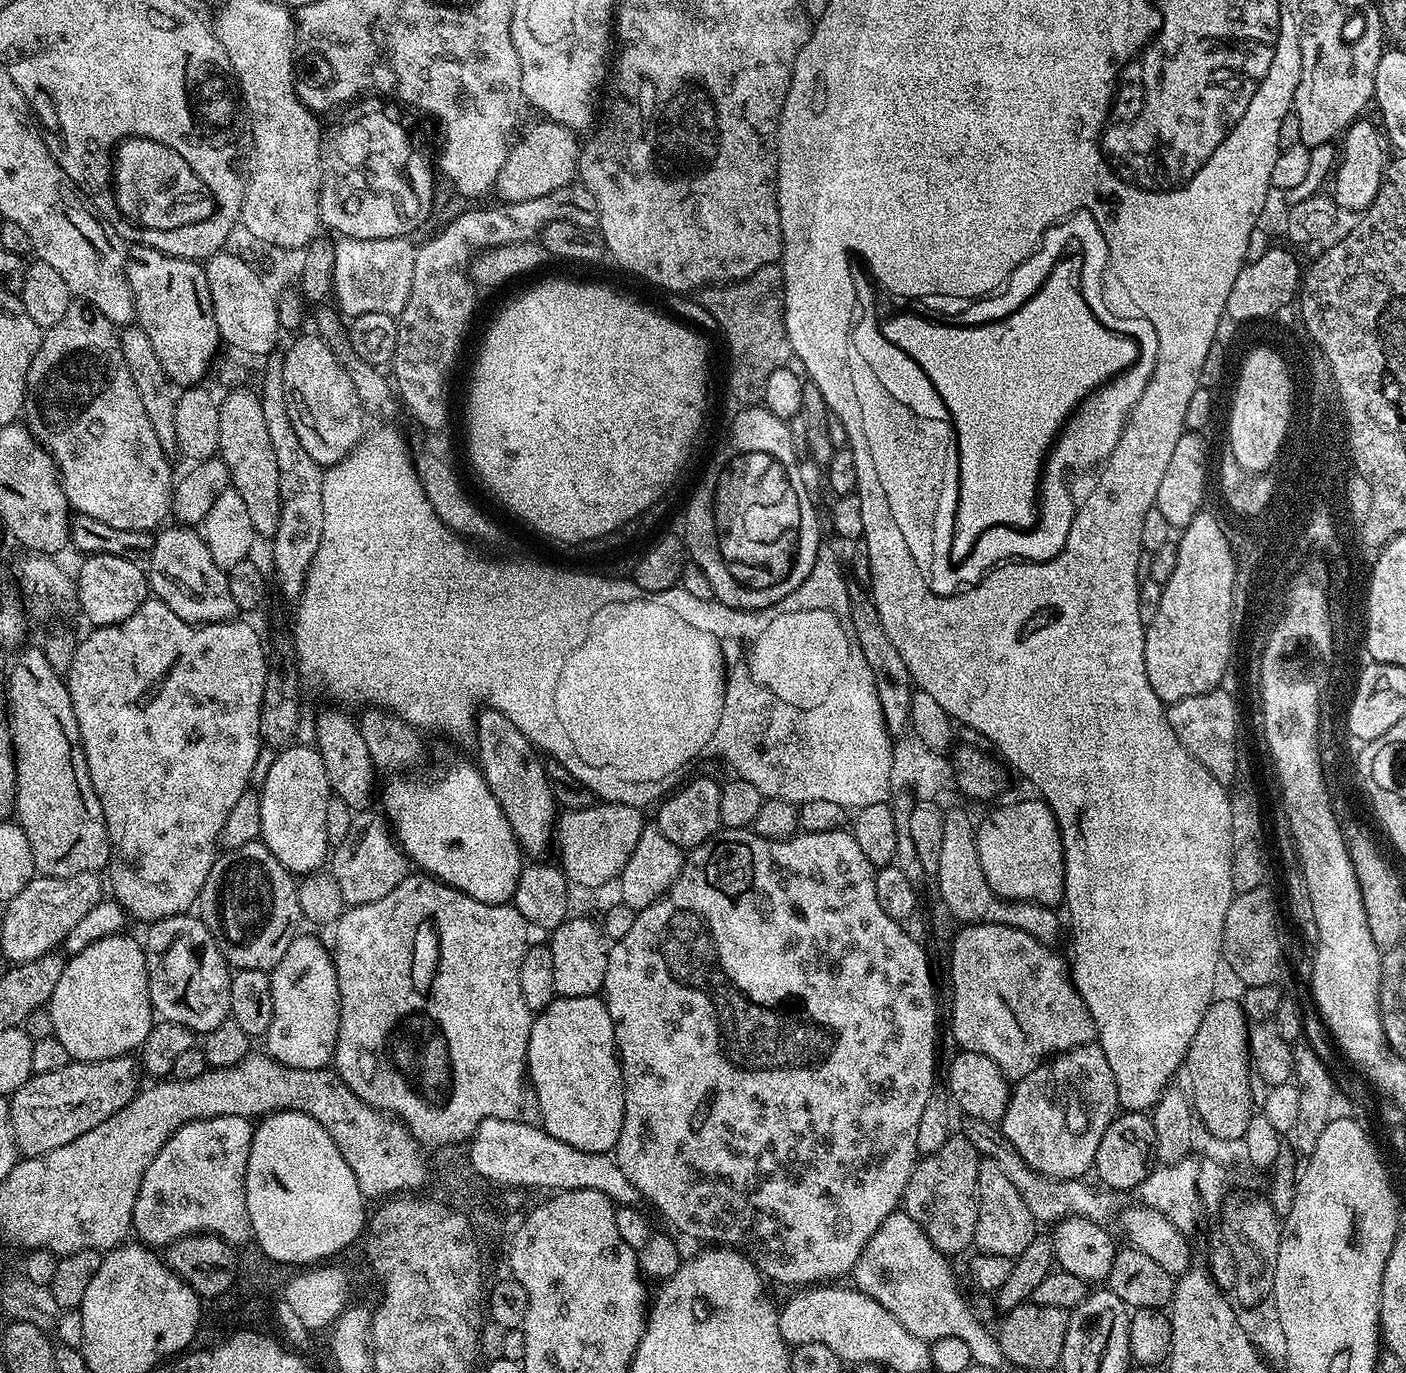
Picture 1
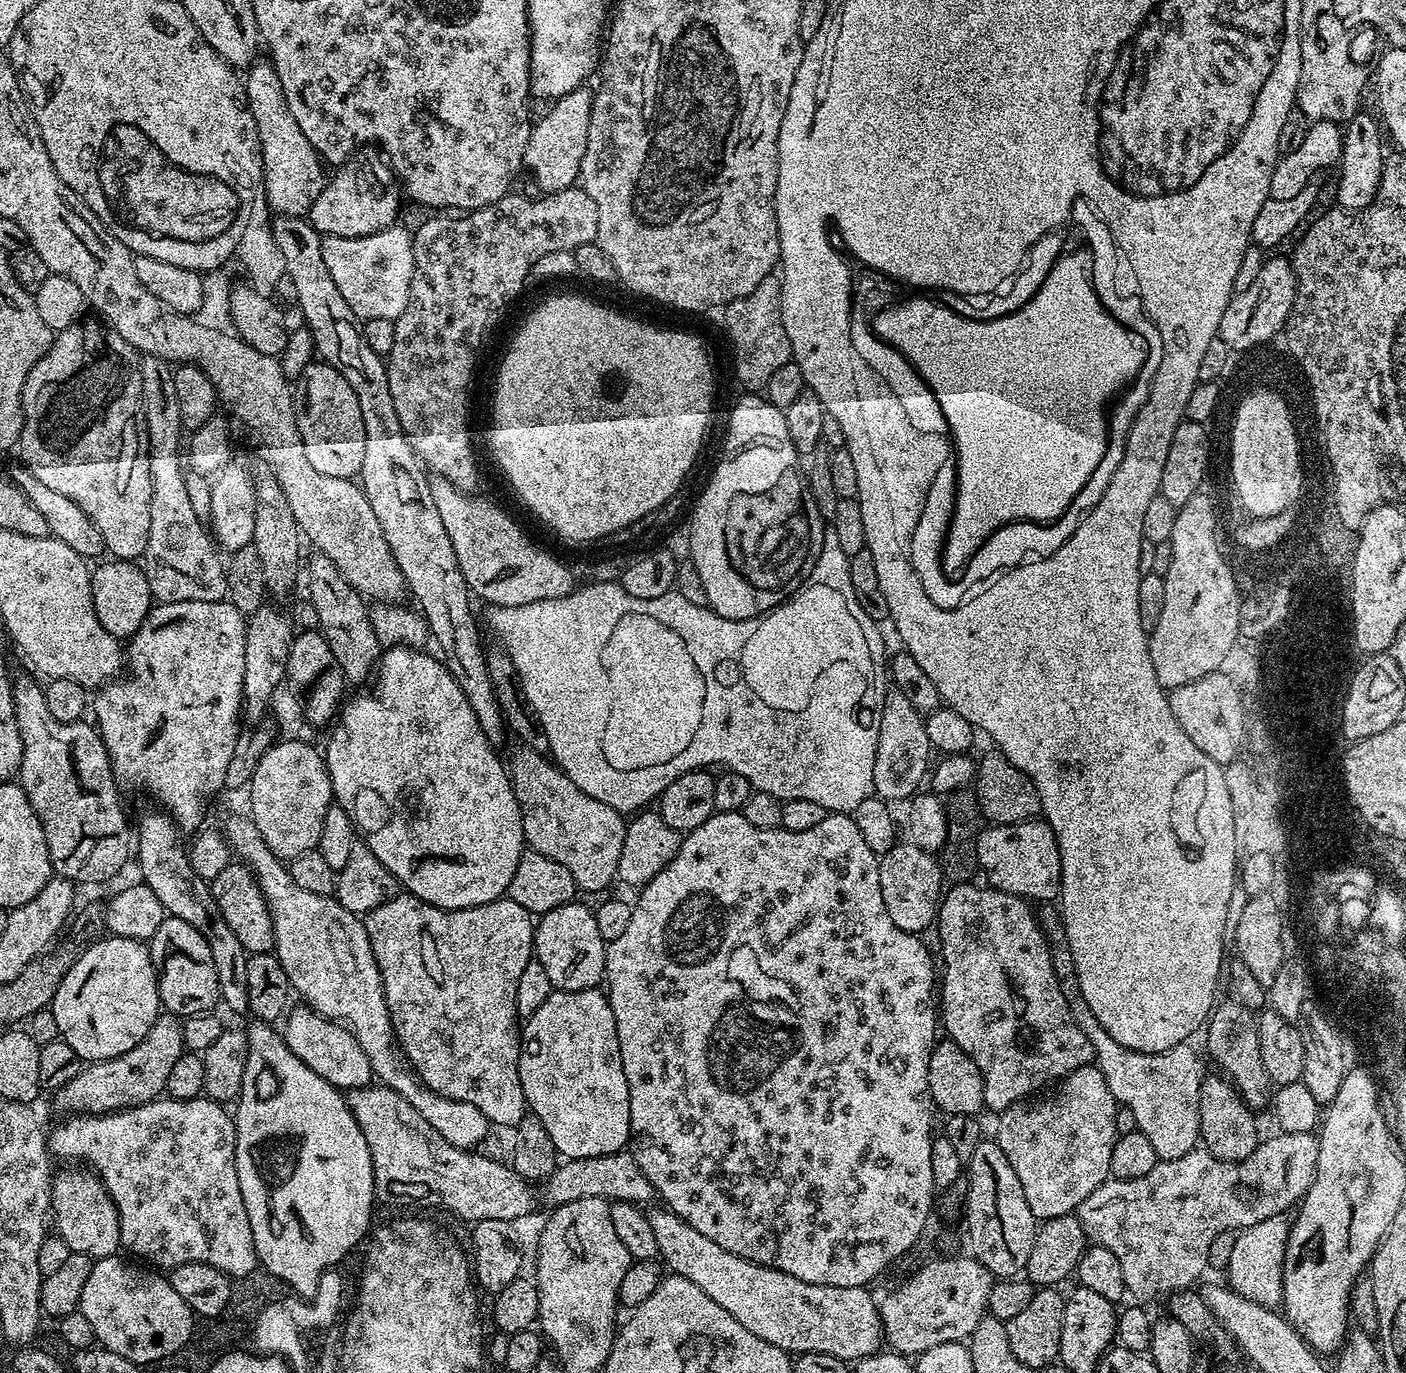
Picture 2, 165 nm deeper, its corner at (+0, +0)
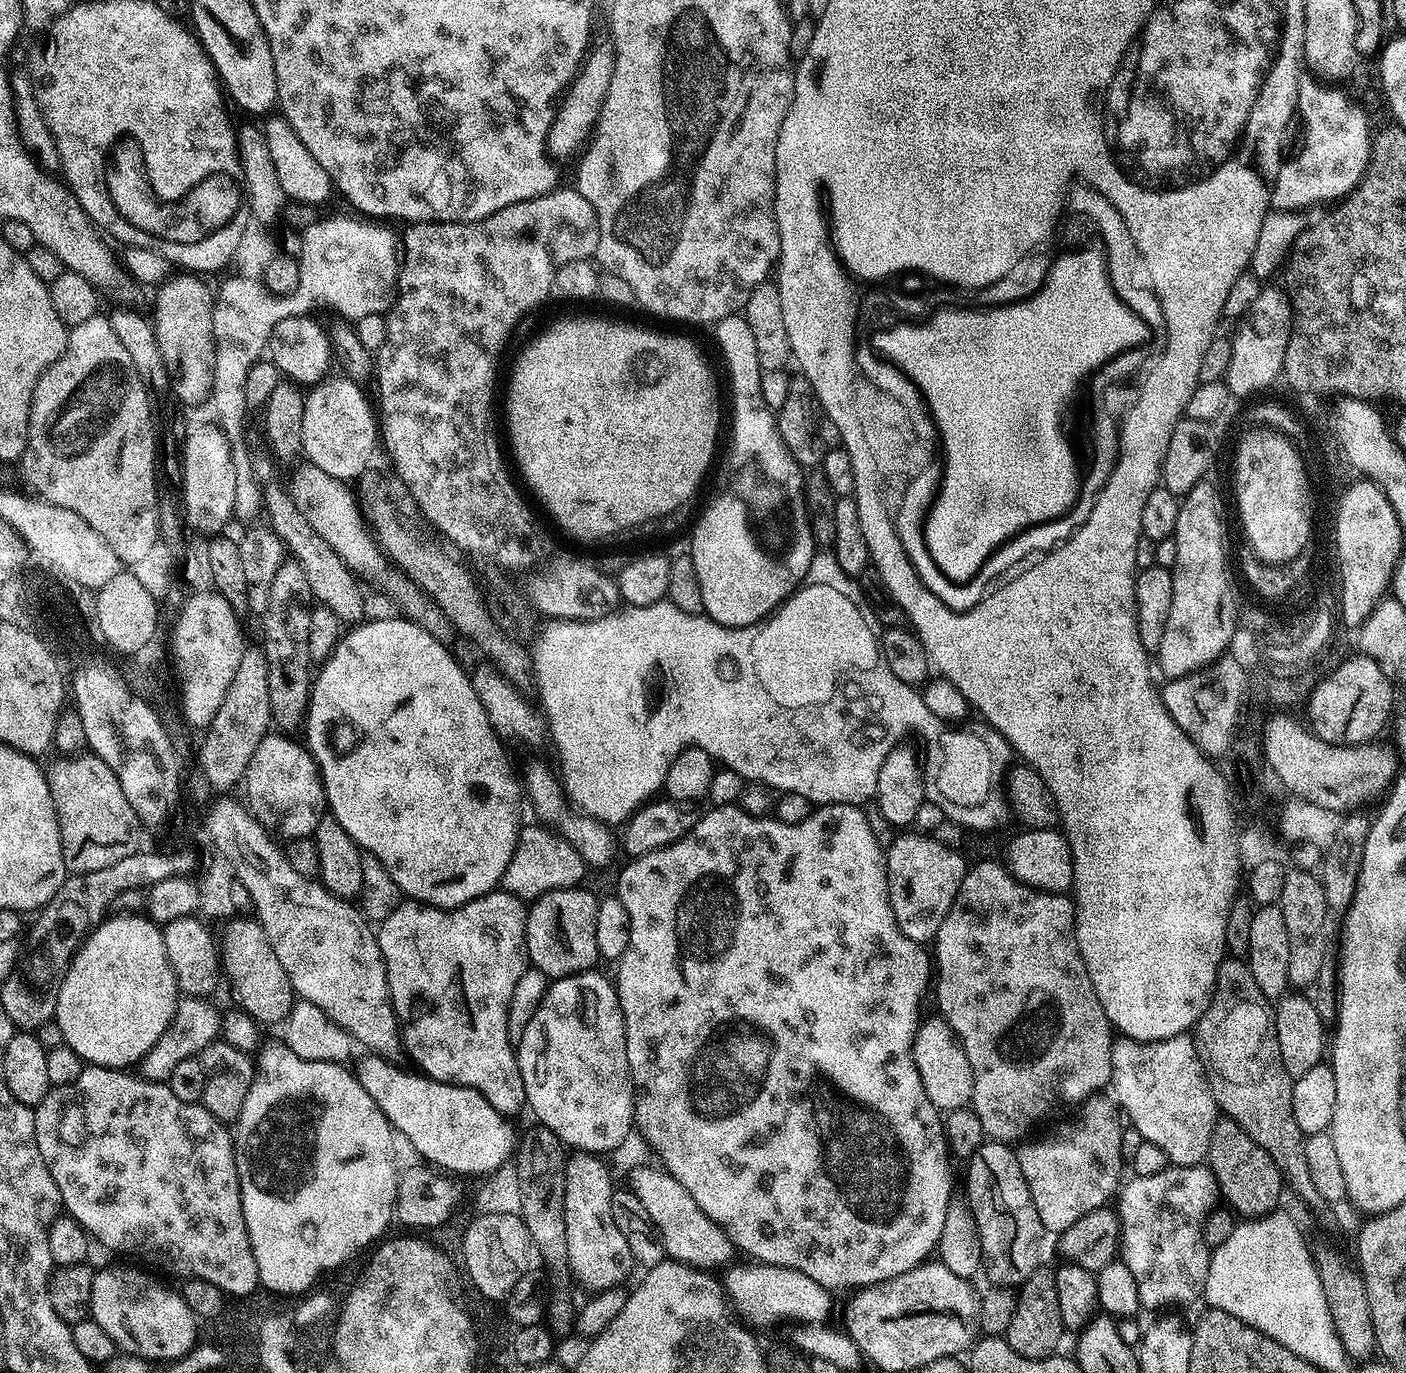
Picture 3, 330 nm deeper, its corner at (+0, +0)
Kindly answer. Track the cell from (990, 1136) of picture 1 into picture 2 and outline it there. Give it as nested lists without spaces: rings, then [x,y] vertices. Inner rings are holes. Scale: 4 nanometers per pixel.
[[[1280,1132],[1275,1135],[1270,1137],[1269,1140],[1268,1137],[1261,1139],[1260,1143],[1256,1145],[1254,1154],[1250,1154],[1245,1160],[1219,1160],[1214,1158],[1214,1154],[1210,1154],[1206,1150],[1193,1150],[1182,1154],[1182,1158],[1157,1162],[1154,1170],[1150,1170],[1150,1174],[1146,1174],[1142,1178],[1134,1178],[1133,1180],[1109,1178],[1104,1181],[1102,1186],[1098,1186],[1098,1190],[1094,1190],[1094,1194],[1090,1194],[1090,1198],[1086,1198],[1080,1203],[1080,1207],[1076,1209],[1074,1215],[1080,1219],[1085,1237],[1093,1245],[1110,1250],[1110,1254],[1114,1254],[1114,1258],[1118,1258],[1118,1266],[1122,1266],[1122,1274],[1124,1275],[1124,1287],[1127,1295],[1136,1299],[1133,1301],[1148,1302],[1144,1300],[1152,1300],[1155,1296],[1164,1298],[1173,1292],[1183,1292],[1191,1289],[1195,1285],[1192,1283],[1209,1267],[1208,1251],[1210,1250],[1210,1244],[1214,1238],[1217,1238],[1218,1234],[1221,1234],[1222,1231],[1236,1232],[1254,1226],[1258,1222],[1266,1222],[1266,1218],[1284,1216],[1288,1207],[1291,1209],[1293,1206],[1299,1205],[1305,1194],[1310,1190],[1310,1186],[1316,1177],[1320,1141],[1311,1132],[1306,1134]]]

